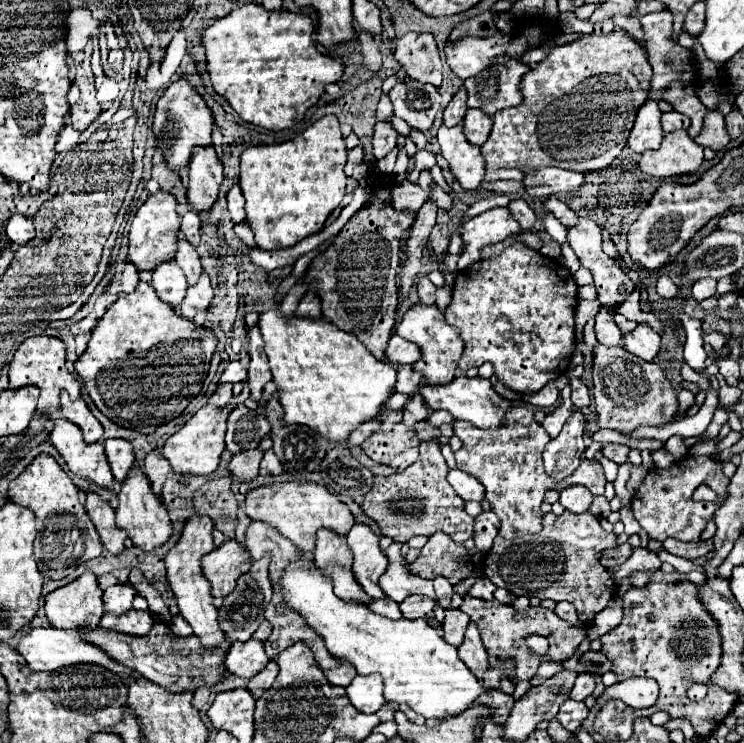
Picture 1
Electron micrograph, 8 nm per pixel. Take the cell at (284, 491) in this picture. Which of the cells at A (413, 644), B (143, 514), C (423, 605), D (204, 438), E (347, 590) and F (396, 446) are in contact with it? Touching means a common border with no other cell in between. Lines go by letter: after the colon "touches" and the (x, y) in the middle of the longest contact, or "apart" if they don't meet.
A: touches (305, 551)
B: apart
C: apart
D: apart
E: touches (325, 528)
F: apart

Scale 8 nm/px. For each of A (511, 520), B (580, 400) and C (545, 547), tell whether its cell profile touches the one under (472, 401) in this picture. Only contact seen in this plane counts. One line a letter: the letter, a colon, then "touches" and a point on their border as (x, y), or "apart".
A: touches (484, 428)
B: apart
C: apart

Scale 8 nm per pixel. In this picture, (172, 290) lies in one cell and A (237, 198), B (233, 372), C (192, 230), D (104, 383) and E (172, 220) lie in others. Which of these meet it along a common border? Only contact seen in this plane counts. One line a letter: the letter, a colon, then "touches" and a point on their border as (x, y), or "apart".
A: apart
B: apart
C: apart
D: touches (161, 299)
E: touches (161, 264)

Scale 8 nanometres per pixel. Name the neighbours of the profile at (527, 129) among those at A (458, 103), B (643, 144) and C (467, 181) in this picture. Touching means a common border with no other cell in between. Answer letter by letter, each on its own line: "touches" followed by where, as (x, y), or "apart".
A: apart
B: touches (634, 120)
C: touches (484, 160)

